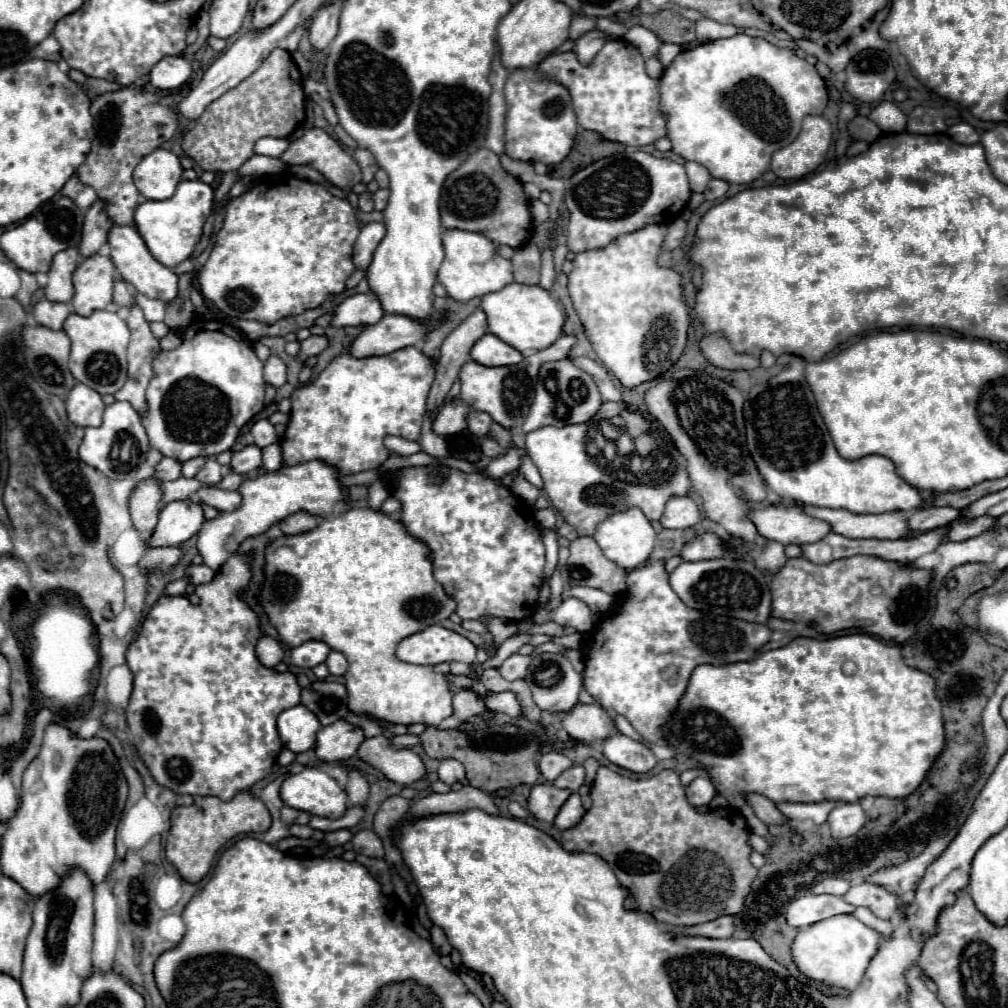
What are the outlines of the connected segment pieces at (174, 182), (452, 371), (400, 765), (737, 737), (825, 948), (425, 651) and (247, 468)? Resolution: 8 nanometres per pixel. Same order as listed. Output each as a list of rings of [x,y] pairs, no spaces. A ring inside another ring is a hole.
[[[158,148],[144,156],[134,168],[134,184],[148,200],[168,200],[182,180],[182,166],[176,154]]]
[[[476,310],[456,330],[452,330],[446,336],[440,348],[442,356],[438,360],[436,378],[434,378],[430,396],[428,396],[428,412],[434,412],[444,404],[446,394],[450,386],[454,384],[454,380],[458,378],[462,364],[470,360],[470,348],[484,334],[486,334],[486,316],[482,310]]]
[[[372,736],[364,738],[358,746],[360,760],[370,764],[372,768],[380,770],[388,780],[398,784],[412,784],[424,778],[426,768],[418,754],[410,750],[394,750],[386,736]]]
[[[846,634],[828,640],[794,638],[784,648],[762,652],[750,662],[736,662],[726,666],[698,666],[692,672],[688,690],[680,700],[676,714],[666,726],[666,738],[676,754],[694,758],[700,766],[704,766],[710,772],[716,792],[724,794],[736,808],[746,804],[746,792],[762,794],[772,802],[858,802],[864,796],[906,798],[922,784],[922,778],[926,778],[926,770],[930,770],[930,766],[942,752],[942,746],[946,744],[946,732],[942,726],[942,702],[938,702],[938,696],[934,694],[934,678],[930,678],[930,674],[926,672],[920,672],[904,664],[898,646],[886,646],[870,634]]]
[[[840,914],[834,918],[826,918],[822,922],[816,922],[806,930],[800,930],[790,944],[790,954],[794,964],[798,966],[798,972],[804,978],[812,982],[822,982],[834,988],[844,988],[850,992],[860,984],[860,978],[868,962],[878,952],[880,942],[882,942],[882,936],[876,930],[862,924],[852,914]]]
[[[438,624],[428,626],[404,638],[396,650],[398,658],[408,664],[440,664],[440,662],[474,662],[474,644]]]
[[[244,446],[238,452],[232,452],[230,468],[236,474],[248,474],[262,464],[262,450],[258,446]]]

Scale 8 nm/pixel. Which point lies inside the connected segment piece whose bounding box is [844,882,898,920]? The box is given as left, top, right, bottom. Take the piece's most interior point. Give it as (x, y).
(883, 904)

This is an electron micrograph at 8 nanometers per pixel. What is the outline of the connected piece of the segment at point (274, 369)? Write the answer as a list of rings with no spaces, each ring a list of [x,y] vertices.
[[[270,354],[264,362],[264,380],[276,388],[286,384],[286,364],[276,354]]]

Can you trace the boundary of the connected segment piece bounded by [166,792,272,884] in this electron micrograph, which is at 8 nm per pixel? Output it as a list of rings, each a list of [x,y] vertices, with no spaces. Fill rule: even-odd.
[[[240,792],[230,802],[214,796],[196,796],[192,806],[178,806],[172,810],[170,824],[170,834],[166,838],[166,860],[174,864],[182,880],[196,884],[208,874],[216,852],[226,846],[228,840],[244,832],[266,832],[272,820],[262,800],[254,798],[250,792]]]

